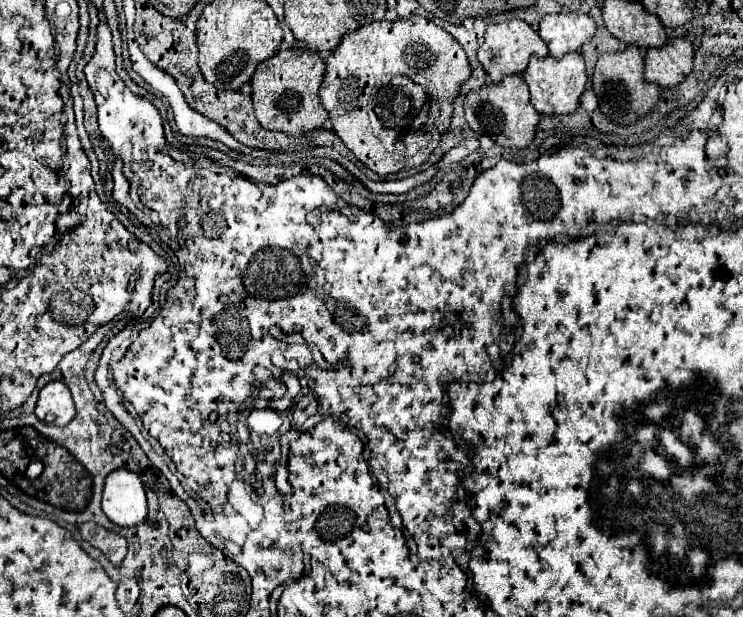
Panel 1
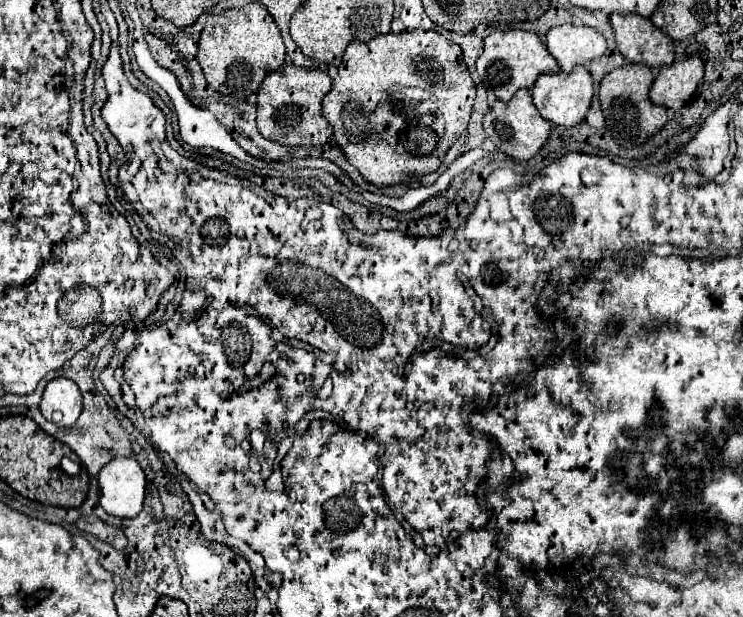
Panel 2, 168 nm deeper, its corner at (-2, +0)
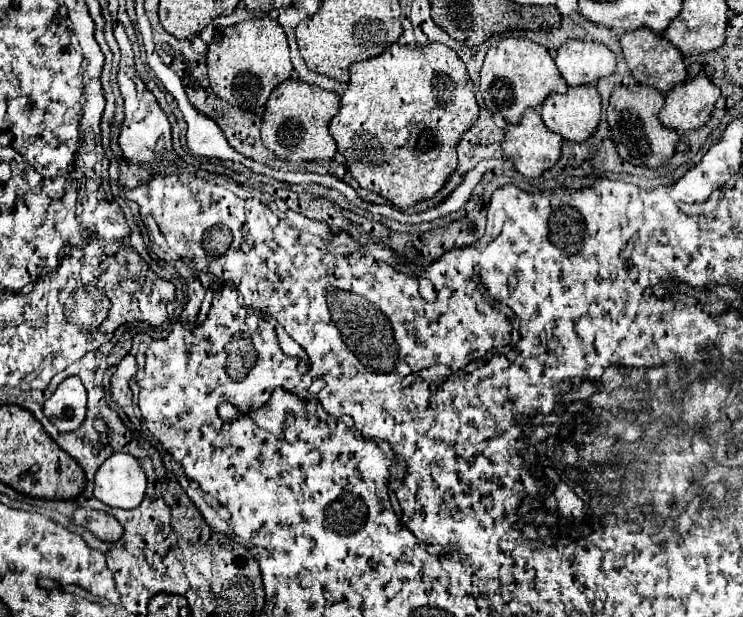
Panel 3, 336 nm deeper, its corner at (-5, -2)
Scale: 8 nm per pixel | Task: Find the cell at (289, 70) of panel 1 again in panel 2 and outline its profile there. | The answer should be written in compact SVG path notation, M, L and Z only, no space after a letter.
M286 62L278 72L270 72L258 88L258 130L264 138L270 138L288 146L318 146L326 144L332 128L322 118L322 98L332 86L330 76L320 68L302 68Z

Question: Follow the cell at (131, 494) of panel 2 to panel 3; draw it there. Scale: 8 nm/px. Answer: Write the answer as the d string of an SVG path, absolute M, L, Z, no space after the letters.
M113 454L95 472L93 494L111 508L137 508L143 502L145 488L145 472L131 454Z

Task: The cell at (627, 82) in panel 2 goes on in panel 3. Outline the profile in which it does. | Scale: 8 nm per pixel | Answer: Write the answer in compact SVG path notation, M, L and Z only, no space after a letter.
M635 84L635 86L615 88L609 100L607 120L611 126L611 140L625 162L631 162L635 166L659 168L667 164L675 154L675 148L679 144L679 134L661 124L659 112L663 108L663 102L665 102L665 96L649 86Z

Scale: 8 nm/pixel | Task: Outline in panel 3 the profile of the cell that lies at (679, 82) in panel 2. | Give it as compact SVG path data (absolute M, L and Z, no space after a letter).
M705 76L675 86L665 96L665 108L661 110L661 122L677 132L703 128L715 110L721 90Z

